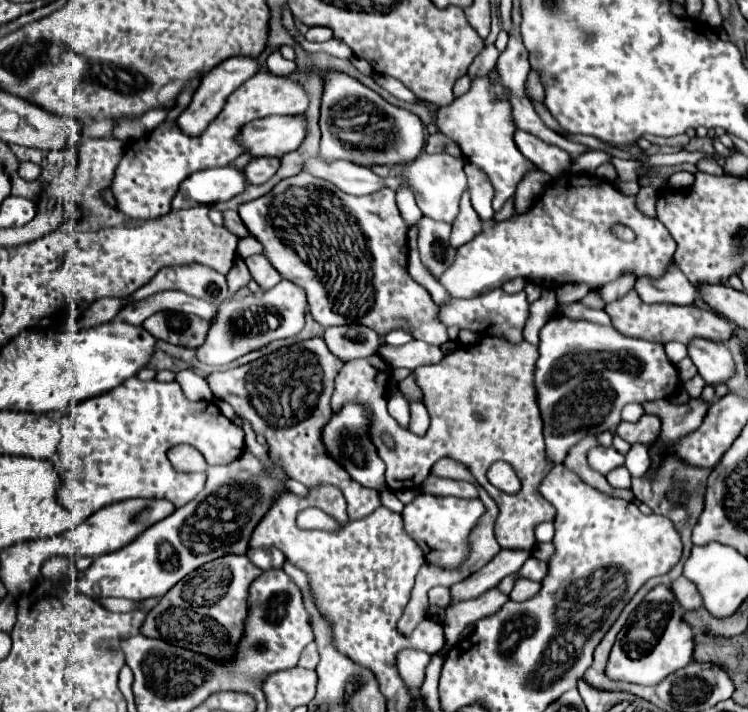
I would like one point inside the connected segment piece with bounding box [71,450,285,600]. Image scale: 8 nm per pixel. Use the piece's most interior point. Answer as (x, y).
(220, 520)

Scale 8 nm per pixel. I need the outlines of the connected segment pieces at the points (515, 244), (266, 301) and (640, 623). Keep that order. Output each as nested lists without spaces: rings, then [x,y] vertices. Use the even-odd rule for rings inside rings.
[[[567,172],[567,174],[563,174],[553,186],[549,186],[549,188],[543,192],[543,196],[541,196],[525,214],[513,216],[513,218],[509,218],[509,220],[505,220],[505,222],[497,222],[497,224],[485,226],[483,232],[481,232],[479,236],[475,236],[475,240],[463,244],[463,246],[457,250],[455,262],[441,274],[439,282],[445,286],[445,290],[447,290],[453,298],[475,298],[475,296],[481,296],[481,294],[485,294],[485,292],[491,292],[491,290],[495,290],[495,288],[501,288],[501,286],[503,286],[507,280],[511,280],[511,278],[525,278],[527,282],[533,282],[533,284],[537,284],[537,286],[541,286],[541,288],[547,288],[547,286],[557,288],[557,286],[561,286],[561,284],[589,284],[593,290],[597,290],[597,288],[601,288],[603,284],[609,284],[611,280],[619,278],[619,276],[625,274],[625,272],[633,272],[635,276],[661,276],[661,274],[665,272],[665,268],[671,264],[673,252],[675,252],[675,240],[673,240],[671,234],[667,232],[667,228],[665,228],[659,220],[647,220],[647,216],[639,216],[639,212],[635,212],[635,198],[633,198],[633,196],[621,194],[613,184],[603,182],[603,180],[595,178],[595,176]],[[617,224],[623,224],[623,226],[631,228],[631,230],[635,232],[635,236],[637,236],[635,242],[625,242],[625,240],[617,238],[617,236],[613,234],[613,226],[617,226]]]
[[[281,280],[275,288],[263,294],[251,294],[247,298],[227,298],[223,304],[219,304],[217,314],[209,326],[207,338],[197,348],[197,358],[203,364],[225,366],[247,352],[267,346],[273,340],[299,334],[305,324],[305,312],[307,300],[303,288],[291,284],[289,280]]]
[[[661,584],[653,588],[621,628],[607,662],[607,676],[645,686],[657,686],[669,674],[685,668],[693,660],[693,632],[683,620],[683,614],[685,610],[669,586]]]

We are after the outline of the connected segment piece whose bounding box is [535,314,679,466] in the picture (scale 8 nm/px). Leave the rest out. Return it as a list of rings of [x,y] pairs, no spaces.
[[[557,314],[539,332],[539,360],[535,368],[535,386],[539,396],[541,418],[545,424],[543,434],[547,444],[547,456],[557,466],[563,462],[567,450],[575,446],[583,436],[613,430],[621,422],[621,408],[625,404],[671,398],[679,388],[679,376],[677,368],[669,362],[663,344],[623,336],[613,326],[599,326],[589,320],[571,320],[563,314]]]

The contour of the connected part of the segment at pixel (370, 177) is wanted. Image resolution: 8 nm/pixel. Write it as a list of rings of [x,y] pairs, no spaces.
[[[311,158],[305,162],[305,172],[333,182],[337,188],[353,196],[373,194],[383,188],[383,178],[375,176],[369,168],[359,168],[357,164],[347,164],[343,160],[337,160],[335,164],[323,164],[321,158]]]

